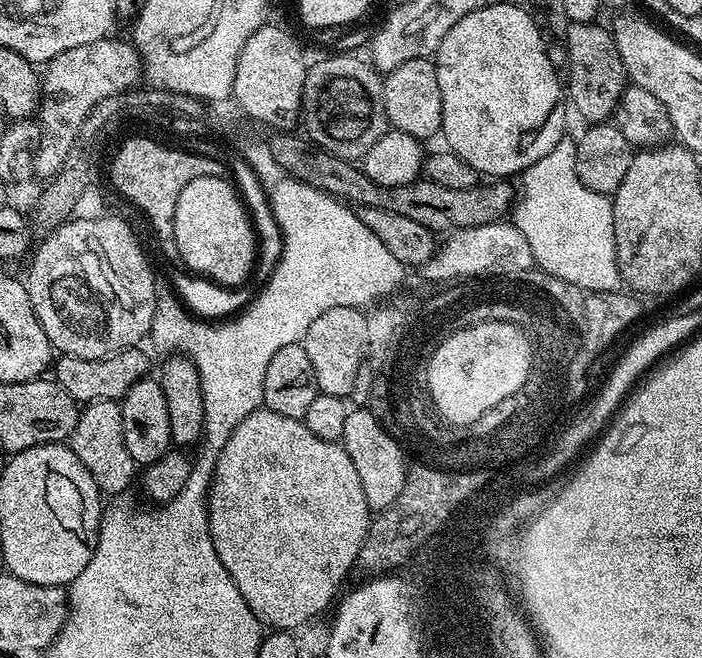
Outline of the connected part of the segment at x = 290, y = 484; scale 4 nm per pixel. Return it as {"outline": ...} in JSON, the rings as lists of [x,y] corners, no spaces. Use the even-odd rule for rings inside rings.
{"outline":[[[258,407],[230,434],[224,449],[220,451],[220,457],[216,463],[216,469],[212,475],[212,485],[208,491],[208,525],[210,526],[210,538],[214,542],[214,550],[226,568],[226,574],[234,578],[234,586],[238,586],[238,594],[246,600],[246,606],[250,608],[255,616],[260,620],[261,625],[272,630],[293,630],[299,624],[304,624],[307,620],[315,618],[319,612],[324,612],[333,607],[334,601],[341,595],[340,587],[344,580],[348,580],[350,573],[344,568],[292,568],[292,558],[296,556],[296,542],[306,540],[308,536],[314,536],[314,530],[322,530],[322,514],[320,514],[320,490],[318,490],[318,468],[308,466],[308,435],[302,426],[298,426],[298,420],[286,418],[282,414],[274,414],[269,408]]]}

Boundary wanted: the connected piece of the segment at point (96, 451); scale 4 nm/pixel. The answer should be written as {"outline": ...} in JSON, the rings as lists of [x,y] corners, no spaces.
{"outline":[[[95,400],[93,404],[83,405],[70,437],[70,447],[72,453],[82,462],[82,466],[86,466],[86,470],[90,470],[94,482],[100,487],[100,491],[105,497],[119,497],[116,495],[129,486],[132,475],[135,472],[137,475],[138,466],[126,450],[120,404],[115,400]]]}

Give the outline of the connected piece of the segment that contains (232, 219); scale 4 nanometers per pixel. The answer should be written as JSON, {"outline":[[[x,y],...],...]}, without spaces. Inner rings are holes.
{"outline":[[[219,176],[194,178],[194,182],[182,190],[178,210],[174,210],[174,238],[176,256],[184,259],[183,267],[201,277],[219,285],[240,286],[248,275],[253,275],[257,237],[237,189],[227,179]]]}

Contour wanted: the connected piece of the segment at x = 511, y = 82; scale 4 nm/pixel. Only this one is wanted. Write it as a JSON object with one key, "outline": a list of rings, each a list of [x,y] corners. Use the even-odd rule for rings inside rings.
{"outline":[[[497,2],[494,6],[486,6],[466,14],[466,18],[462,18],[462,22],[454,25],[450,34],[446,34],[446,38],[442,38],[442,46],[434,53],[434,63],[438,70],[438,86],[442,86],[442,122],[444,123],[442,136],[448,139],[447,147],[456,152],[458,158],[466,161],[477,174],[484,175],[485,172],[488,175],[485,177],[488,178],[512,178],[512,175],[515,177],[534,162],[538,162],[538,158],[550,154],[550,150],[554,150],[554,146],[565,135],[563,122],[552,120],[552,115],[560,104],[560,96],[562,100],[562,80],[555,66],[550,62],[546,40],[540,37],[540,28],[536,25],[535,18],[526,9],[519,8],[516,4]]]}

